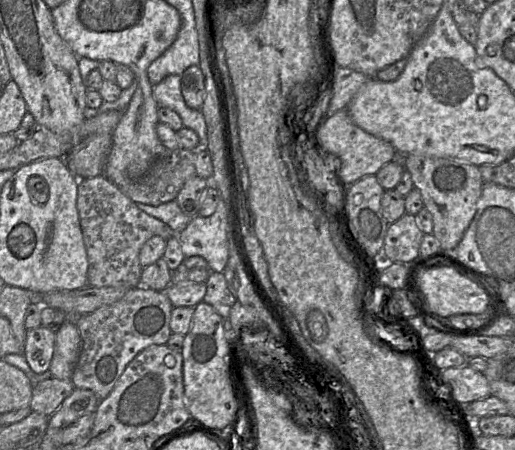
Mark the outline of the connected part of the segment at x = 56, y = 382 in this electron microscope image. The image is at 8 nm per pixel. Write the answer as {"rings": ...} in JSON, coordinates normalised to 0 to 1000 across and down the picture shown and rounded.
{"rings":[[[97,833],[66,847],[58,904],[62,913],[99,924],[146,864],[138,844],[117,844]]]}

